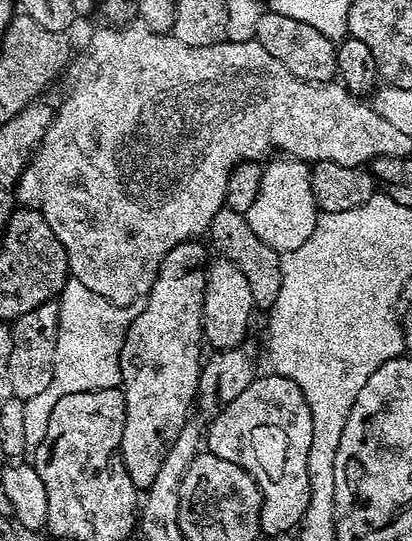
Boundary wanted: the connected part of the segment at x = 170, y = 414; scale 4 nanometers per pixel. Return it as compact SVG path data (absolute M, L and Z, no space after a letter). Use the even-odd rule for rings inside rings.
M190 240L171 248L167 256L163 256L163 264L159 264L159 272L155 276L155 284L151 288L147 301L140 307L141 314L133 318L133 323L126 325L125 336L121 341L121 382L120 389L125 395L125 427L121 441L121 459L127 468L127 476L131 476L133 485L147 488L151 480L159 473L163 465L163 456L167 456L167 448L175 444L175 436L190 421L197 397L197 385L201 375L203 353L203 296L205 295L205 258L206 247L197 240Z

